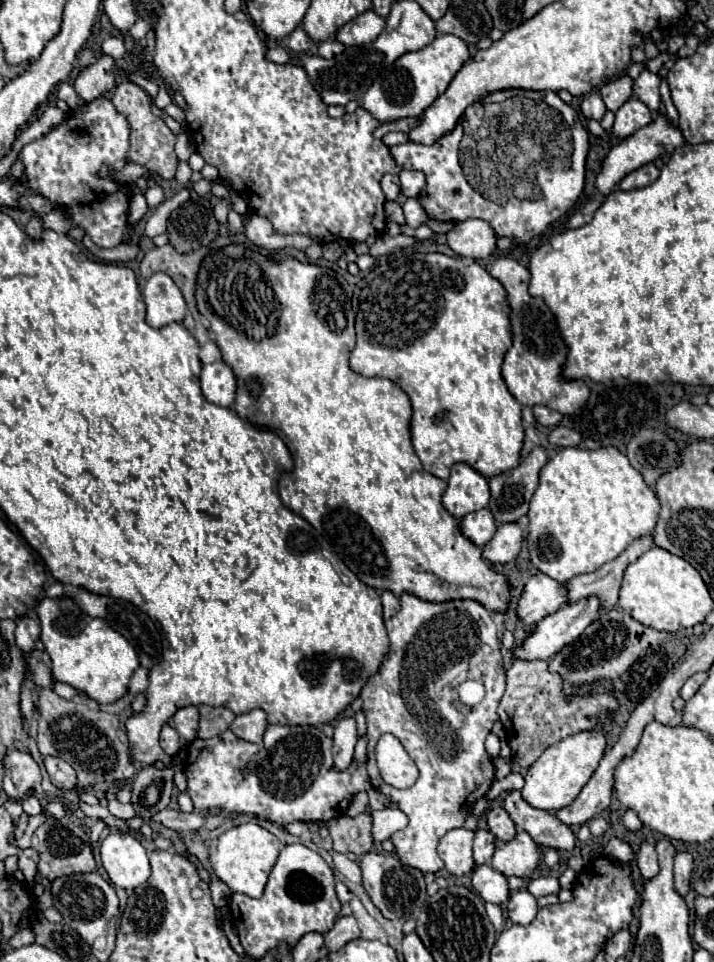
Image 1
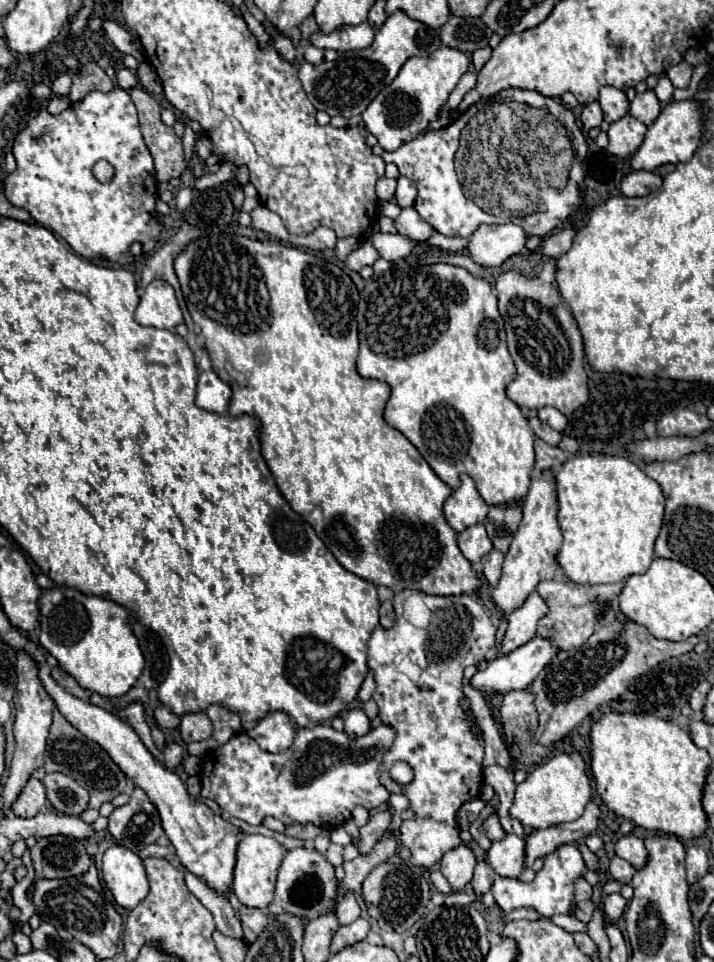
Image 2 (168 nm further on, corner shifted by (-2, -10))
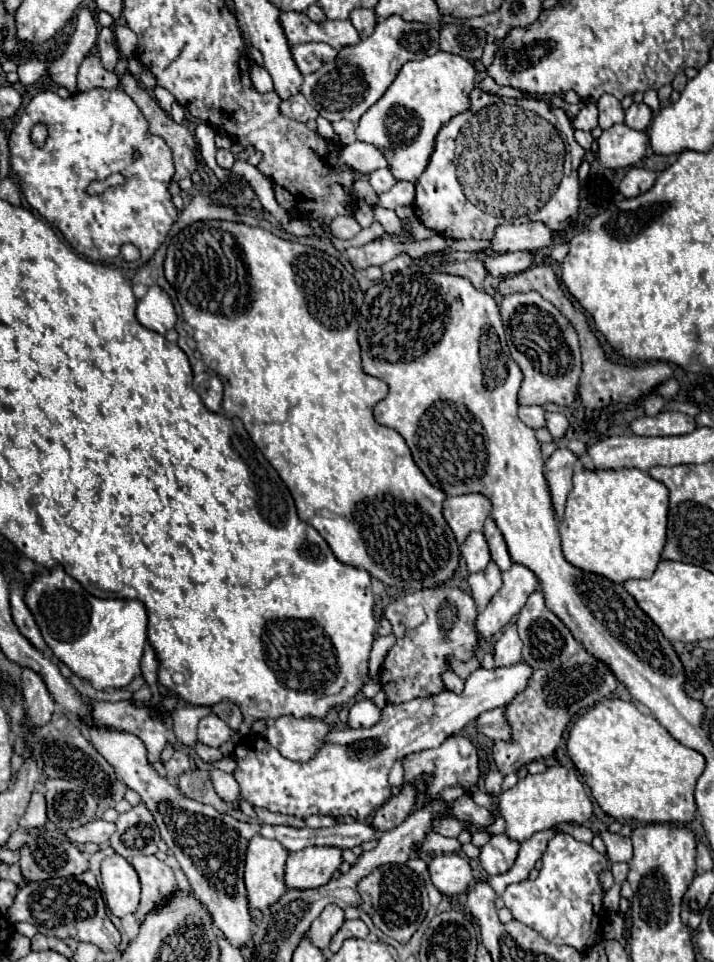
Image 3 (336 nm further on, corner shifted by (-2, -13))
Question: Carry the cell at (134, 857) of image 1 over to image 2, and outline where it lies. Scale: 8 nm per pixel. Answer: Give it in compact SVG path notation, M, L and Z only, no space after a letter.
M111 845L103 855L101 871L107 889L121 907L133 909L147 897L147 873L135 851L123 845Z

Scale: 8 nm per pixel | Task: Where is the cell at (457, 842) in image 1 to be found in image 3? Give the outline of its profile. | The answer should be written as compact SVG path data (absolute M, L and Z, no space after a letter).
M439 854L429 862L433 886L443 896L455 896L469 888L473 874L469 862L461 854Z

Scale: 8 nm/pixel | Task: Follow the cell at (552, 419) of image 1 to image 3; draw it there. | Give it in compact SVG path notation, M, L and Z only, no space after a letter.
M545 412L545 420L547 420L545 426L547 426L547 430L551 432L553 438L563 438L565 436L567 426L569 426L565 414L561 414L561 412Z

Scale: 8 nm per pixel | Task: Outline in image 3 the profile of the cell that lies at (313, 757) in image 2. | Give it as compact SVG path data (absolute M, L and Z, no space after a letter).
M523 662L509 668L477 668L467 680L461 694L443 690L431 698L415 698L401 702L399 706L387 704L383 708L383 720L373 728L345 728L333 730L325 738L325 746L309 762L293 762L283 758L265 738L247 738L237 744L235 780L241 786L243 798L251 806L261 806L271 812L291 814L307 818L311 814L321 816L351 816L355 820L367 820L375 808L383 806L391 798L391 786L387 782L389 770L395 760L407 754L435 748L445 738L457 734L465 724L479 718L479 714L507 706L519 692L525 690L531 676L531 668Z

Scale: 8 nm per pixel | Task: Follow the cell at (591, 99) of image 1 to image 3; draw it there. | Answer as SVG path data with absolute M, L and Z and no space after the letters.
M587 104L579 110L579 114L571 120L575 130L585 130L591 132L597 126L597 106L595 104Z

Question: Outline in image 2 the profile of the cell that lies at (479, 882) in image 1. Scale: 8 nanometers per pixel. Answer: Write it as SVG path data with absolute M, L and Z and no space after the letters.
M561 845L559 849L555 849L553 853L549 853L545 857L545 865L543 869L535 875L535 879L531 883L521 883L519 879L503 879L503 877L495 877L495 883L491 887L491 893L495 897L495 903L505 911L513 911L519 907L533 907L541 913L541 917L551 917L555 913L567 913L571 899L573 899L573 881L575 877L583 875L587 871L581 853L577 847L573 845Z

